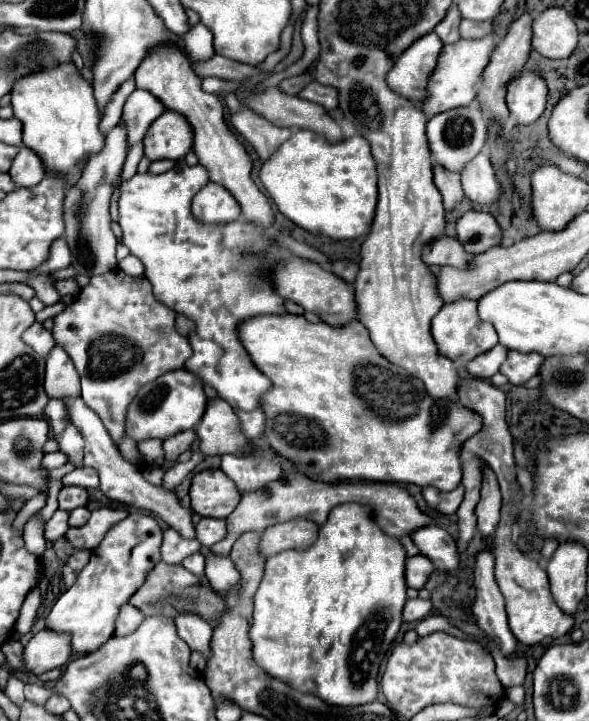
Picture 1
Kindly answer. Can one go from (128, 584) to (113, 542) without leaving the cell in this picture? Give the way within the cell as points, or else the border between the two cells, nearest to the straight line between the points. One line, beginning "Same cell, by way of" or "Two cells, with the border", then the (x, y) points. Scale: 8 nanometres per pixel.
Same cell, by way of (124, 572), (104, 544)

